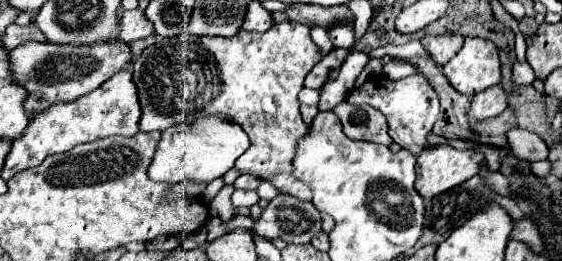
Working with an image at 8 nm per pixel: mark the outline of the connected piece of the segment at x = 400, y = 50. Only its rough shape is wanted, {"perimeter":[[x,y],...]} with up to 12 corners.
{"perimeter":[[420,41],[404,45],[387,43],[369,52],[370,58],[390,56],[431,59]]}

